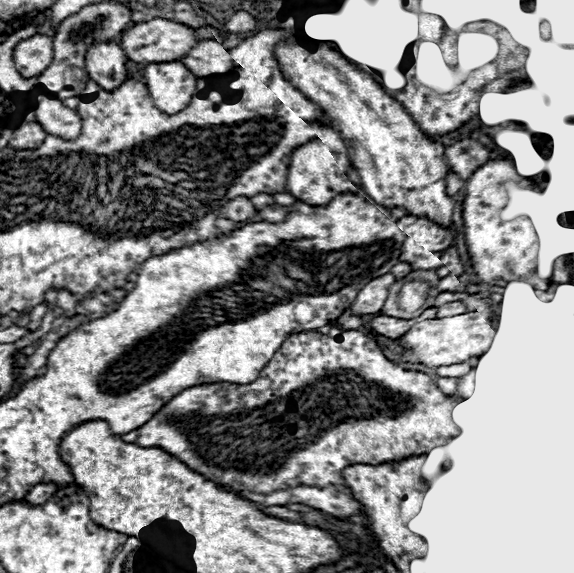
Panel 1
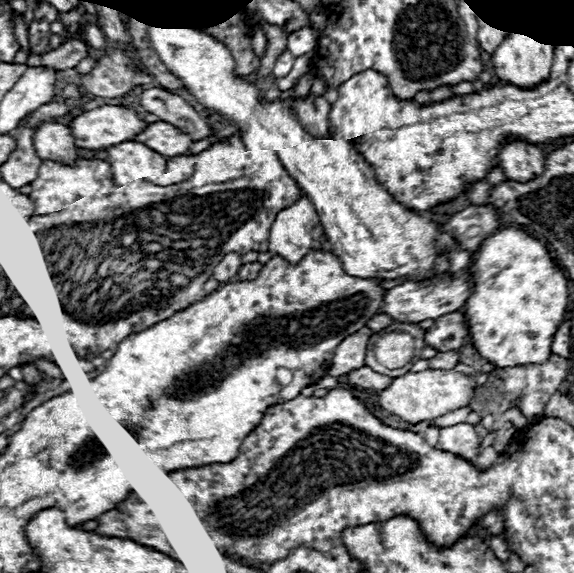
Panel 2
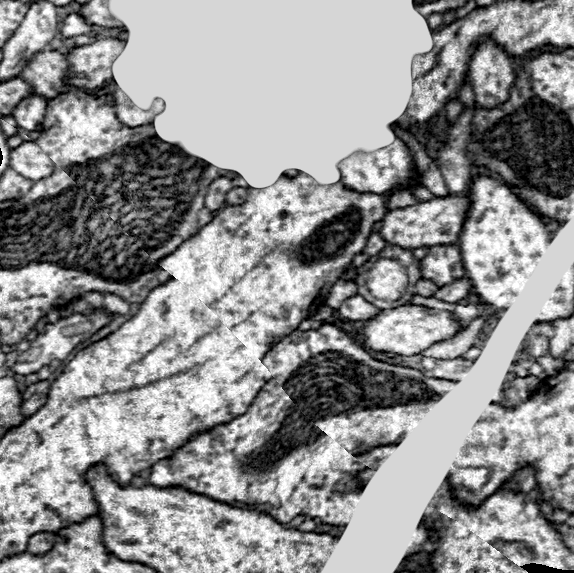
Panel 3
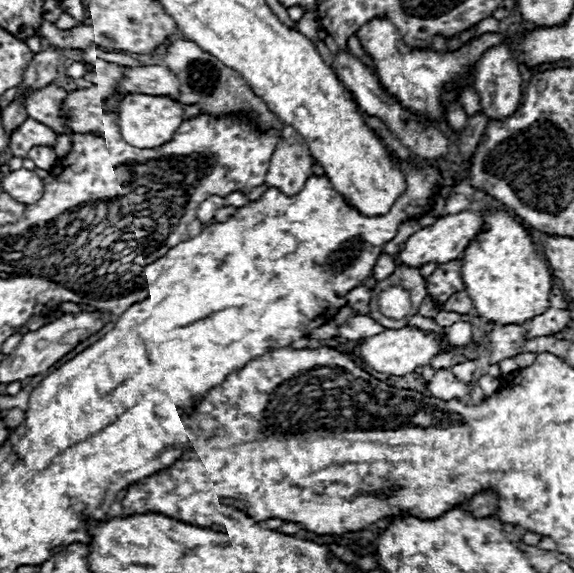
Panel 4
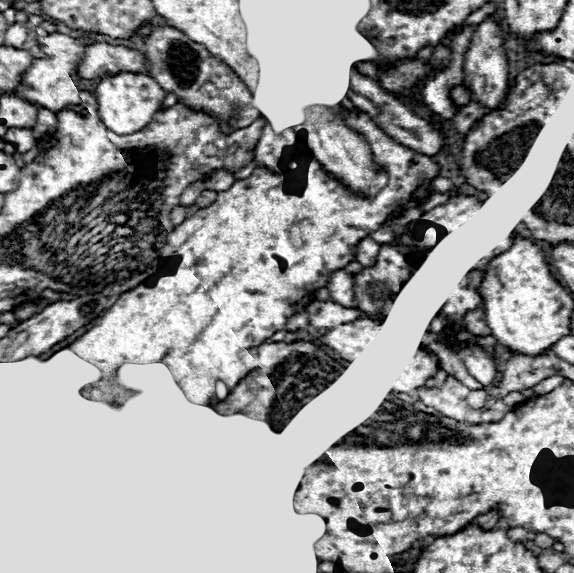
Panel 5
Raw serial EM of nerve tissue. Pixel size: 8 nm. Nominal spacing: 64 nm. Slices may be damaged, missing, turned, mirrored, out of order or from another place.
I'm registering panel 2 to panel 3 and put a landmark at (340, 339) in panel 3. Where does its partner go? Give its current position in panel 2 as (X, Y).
(345, 405)

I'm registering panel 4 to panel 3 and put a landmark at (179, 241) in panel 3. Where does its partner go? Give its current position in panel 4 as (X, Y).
(167, 250)

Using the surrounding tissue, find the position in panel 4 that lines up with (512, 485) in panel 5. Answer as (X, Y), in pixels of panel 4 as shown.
(501, 478)

